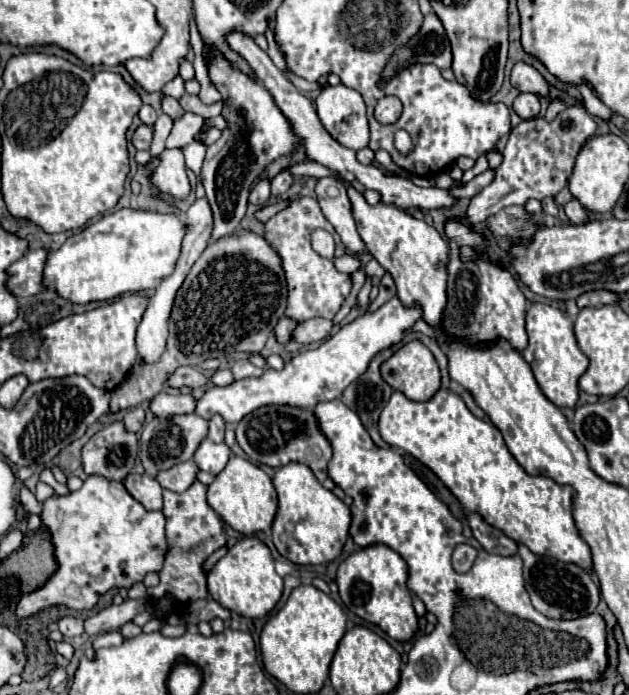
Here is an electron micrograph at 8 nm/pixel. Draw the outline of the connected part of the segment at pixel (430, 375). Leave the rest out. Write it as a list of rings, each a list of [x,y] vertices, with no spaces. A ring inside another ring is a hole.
[[[411,340],[393,352],[393,356],[381,364],[381,378],[393,390],[417,402],[433,398],[441,388],[439,366],[429,348],[419,340]]]

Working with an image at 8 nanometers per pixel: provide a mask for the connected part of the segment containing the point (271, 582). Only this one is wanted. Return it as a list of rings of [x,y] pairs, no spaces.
[[[255,536],[239,540],[227,550],[227,554],[207,574],[207,586],[215,602],[247,618],[267,616],[283,594],[283,578],[275,572],[275,560],[271,556],[271,550]]]

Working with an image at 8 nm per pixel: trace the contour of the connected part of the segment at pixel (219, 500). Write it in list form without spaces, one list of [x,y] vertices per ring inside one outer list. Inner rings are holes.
[[[235,454],[229,458],[227,466],[207,486],[207,502],[221,516],[223,522],[227,522],[233,530],[243,534],[269,530],[271,518],[275,516],[275,510],[277,510],[277,494],[275,494],[271,478],[257,464],[245,458],[239,458]]]

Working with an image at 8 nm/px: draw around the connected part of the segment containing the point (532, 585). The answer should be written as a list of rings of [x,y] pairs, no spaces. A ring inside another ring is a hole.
[[[519,544],[519,556],[523,558],[523,578],[525,590],[531,596],[533,608],[547,618],[581,618],[595,612],[601,592],[599,586],[593,582],[591,574],[577,564],[567,564],[551,556],[533,554],[527,546]]]

